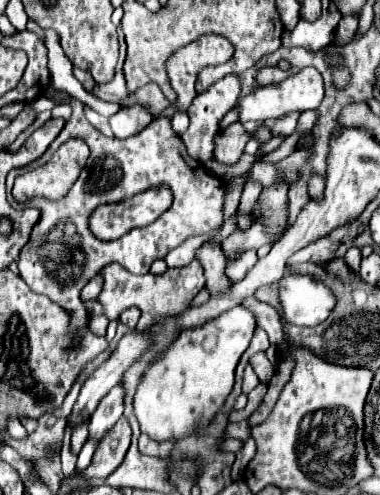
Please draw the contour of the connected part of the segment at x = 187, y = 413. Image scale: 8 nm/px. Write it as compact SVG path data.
M233 307L203 327L191 329L191 331L181 331L177 335L177 339L167 347L167 351L145 371L145 375L137 387L135 415L139 419L141 433L149 435L155 441L165 441L165 439L173 439L173 437L185 439L191 433L195 433L199 427L205 427L215 417L215 413L221 409L227 395L231 393L235 367L239 363L239 357L249 347L255 327L257 327L255 315L247 307Z

